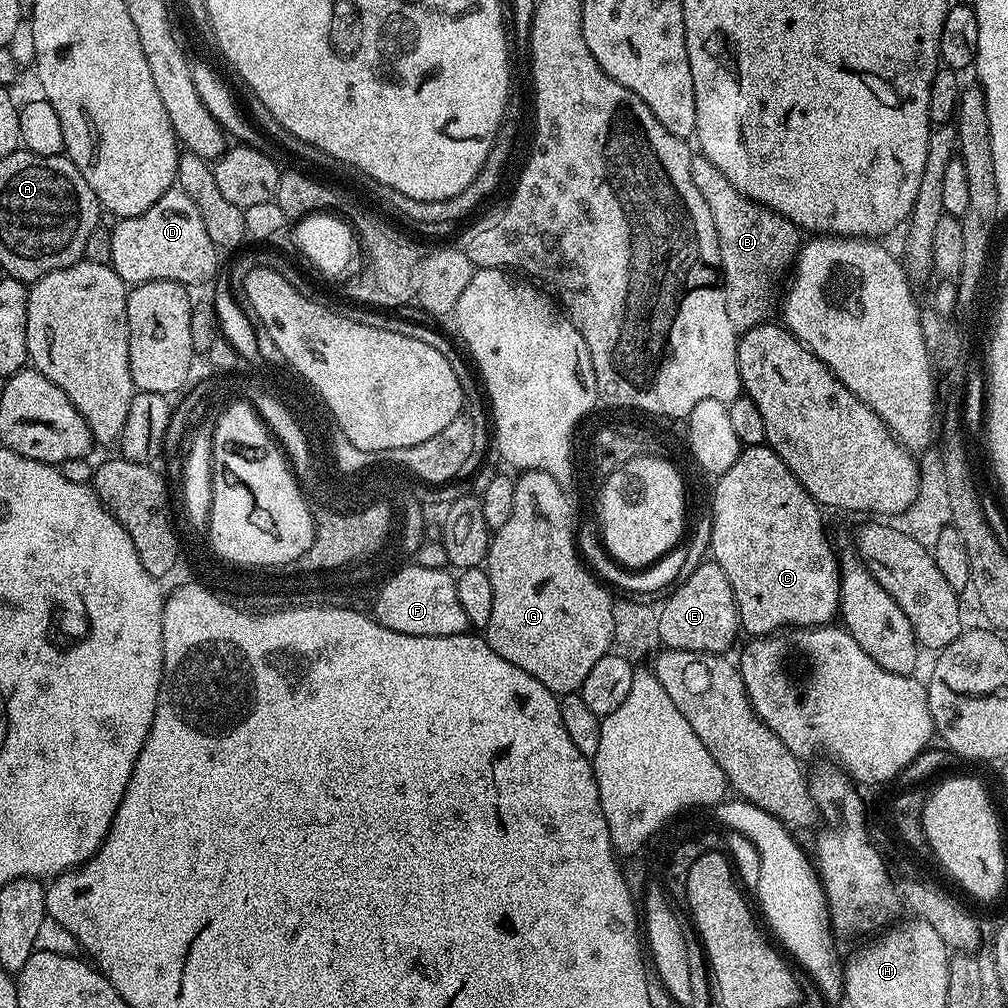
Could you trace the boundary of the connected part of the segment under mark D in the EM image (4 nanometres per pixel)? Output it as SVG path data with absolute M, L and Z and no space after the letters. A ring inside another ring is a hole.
M172 187L162 194L150 210L137 216L126 216L119 221L112 234L112 268L120 275L125 284L135 286L169 280L185 286L204 284L213 279L218 271L216 256L218 250L214 242L210 242L210 234L206 234L206 226L202 222L202 214L198 214L198 206L186 198L179 187Z

